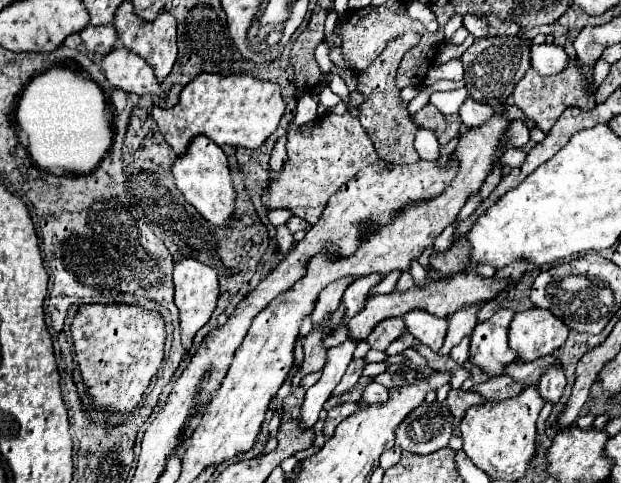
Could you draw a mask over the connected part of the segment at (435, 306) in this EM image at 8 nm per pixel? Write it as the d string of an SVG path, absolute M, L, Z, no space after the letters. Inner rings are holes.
M461 271L461 273L455 273L451 277L445 277L445 279L437 279L437 281L429 281L427 285L423 287L417 287L413 285L411 289L407 291L393 291L389 295L371 295L367 297L365 301L365 307L351 319L347 319L345 327L349 331L349 337L353 341L363 341L369 337L369 333L373 331L373 327L377 323L381 323L383 319L389 319L389 317L403 317L405 313L413 311L413 309L421 309L421 311L427 311L431 315L437 315L437 317L449 317L453 315L455 311L467 307L467 305L479 305L479 303L485 303L489 299L495 299L497 295L501 295L505 289L509 287L507 281L501 281L501 279L495 279L495 277L481 277L477 275L475 271Z

